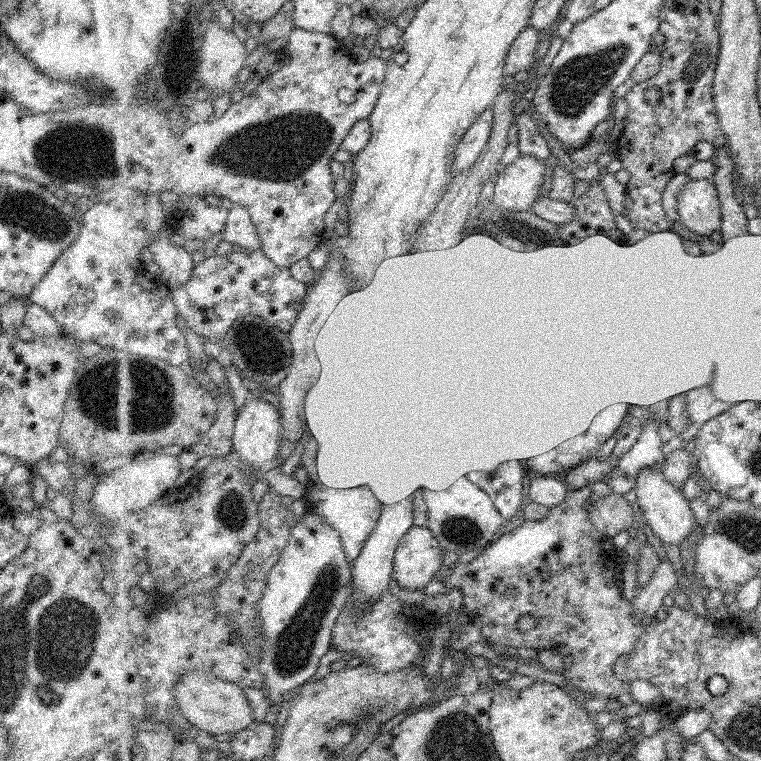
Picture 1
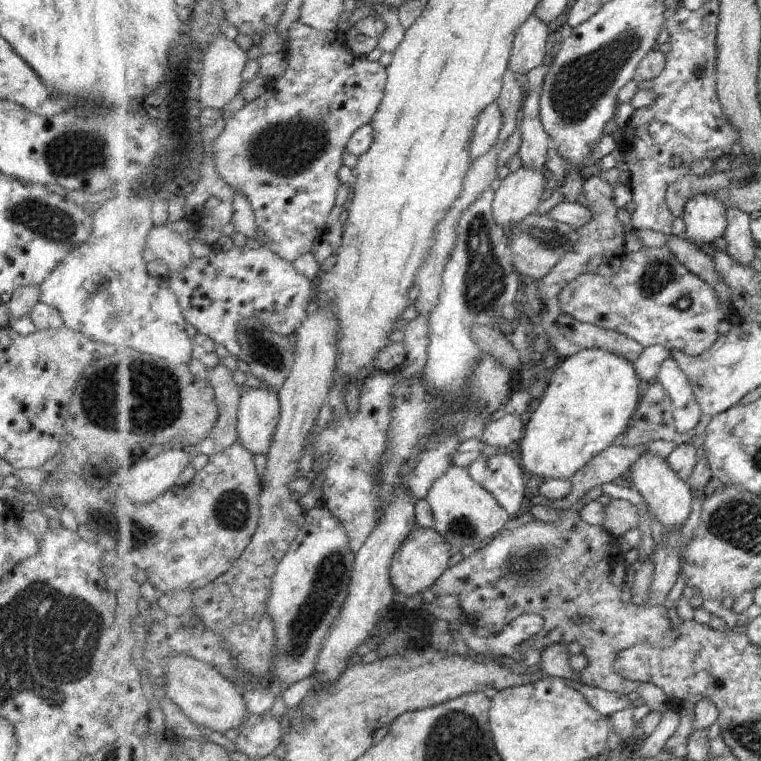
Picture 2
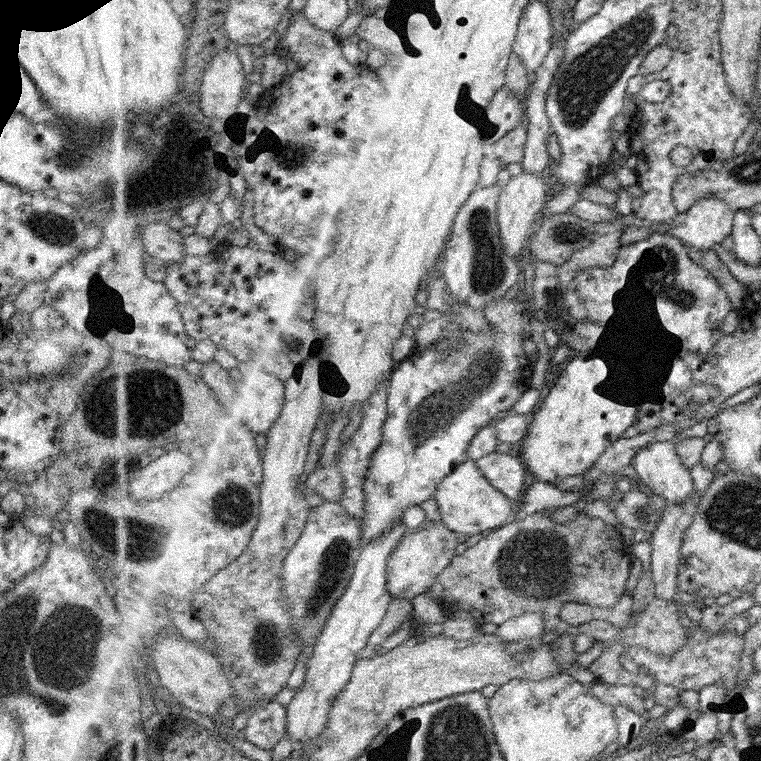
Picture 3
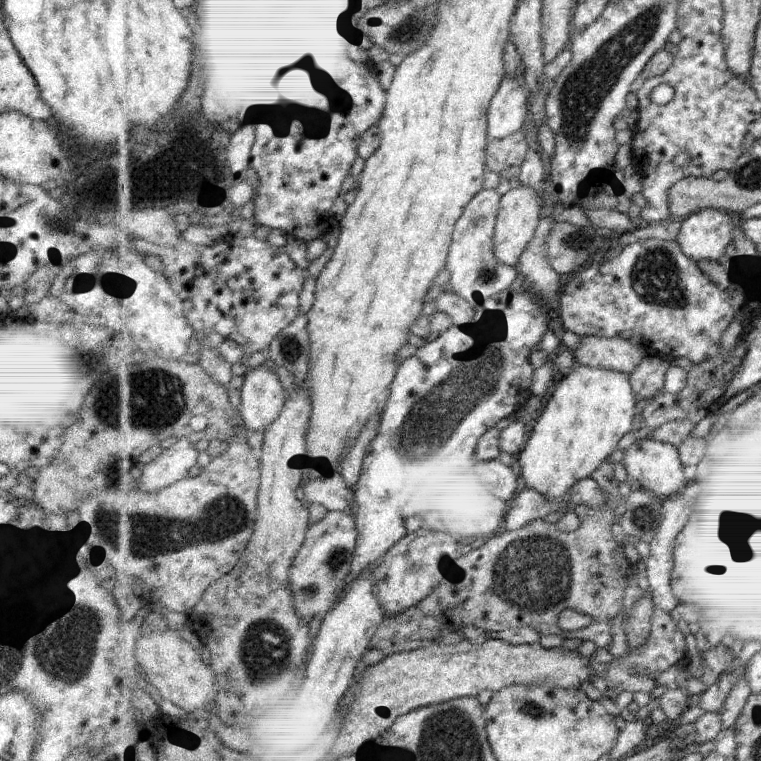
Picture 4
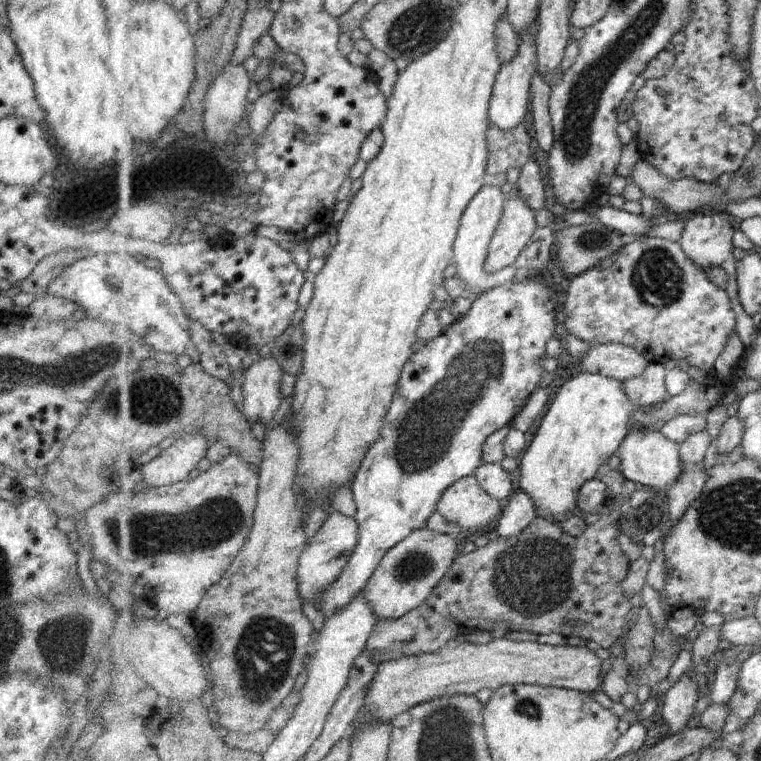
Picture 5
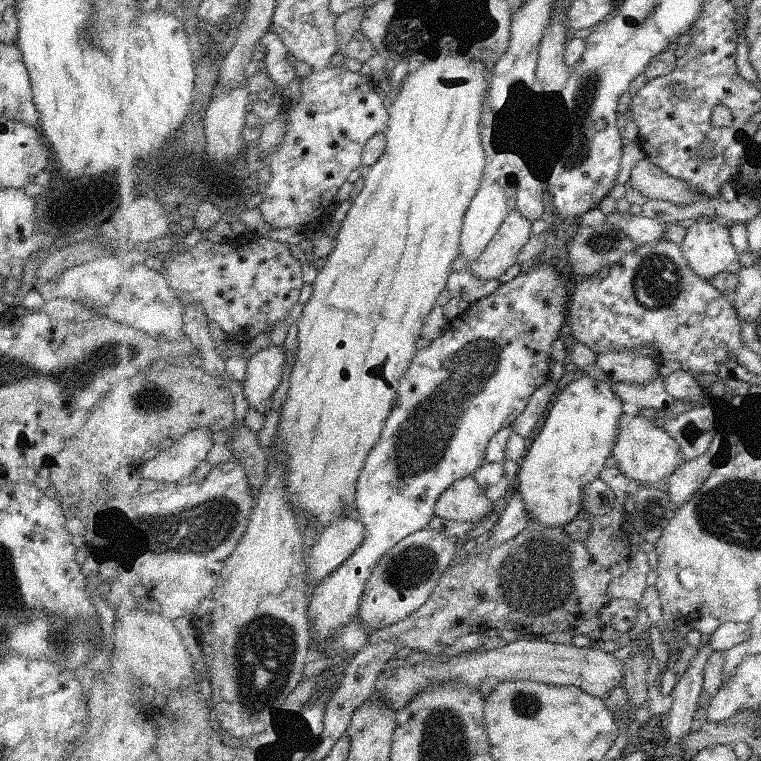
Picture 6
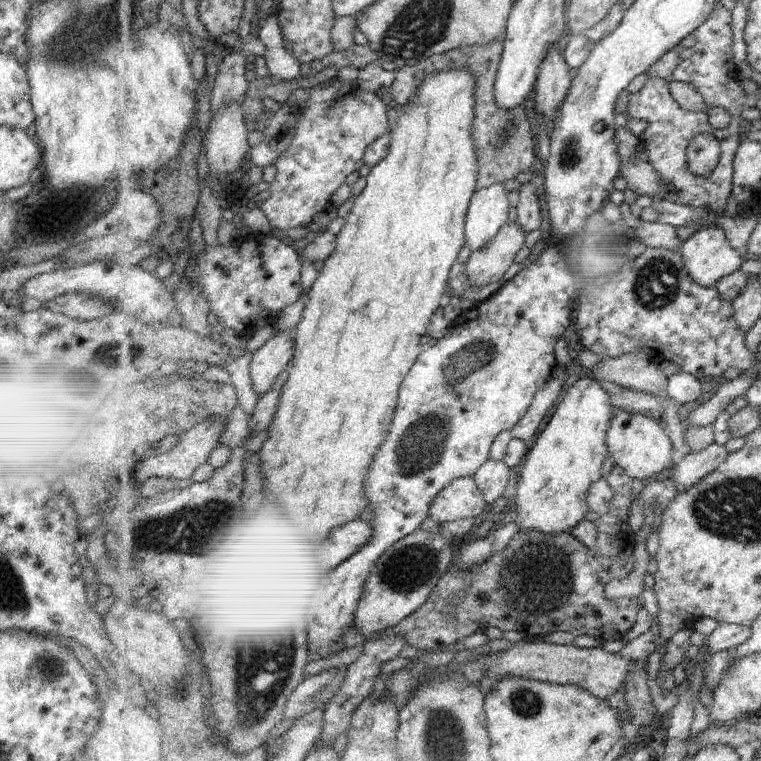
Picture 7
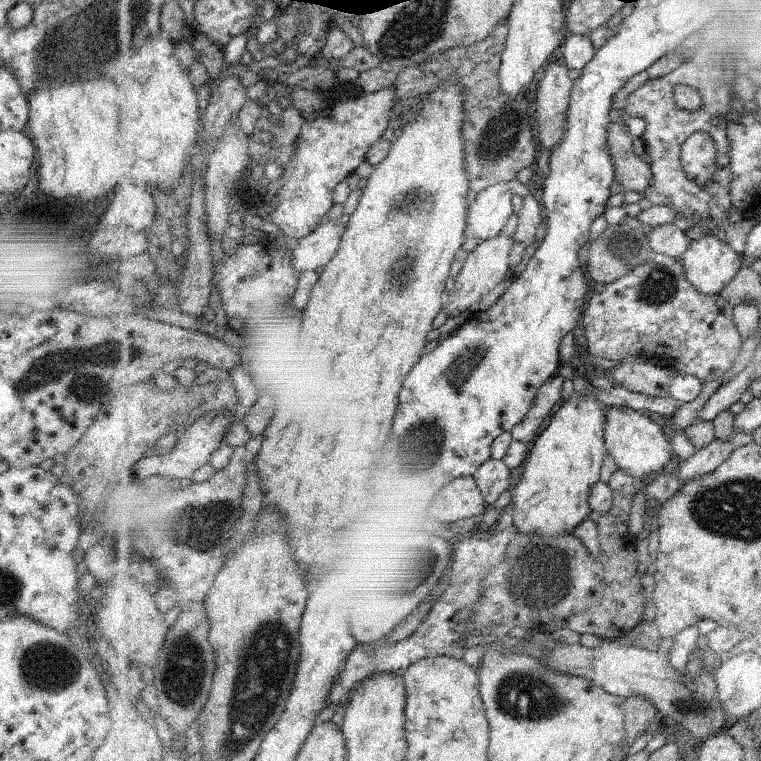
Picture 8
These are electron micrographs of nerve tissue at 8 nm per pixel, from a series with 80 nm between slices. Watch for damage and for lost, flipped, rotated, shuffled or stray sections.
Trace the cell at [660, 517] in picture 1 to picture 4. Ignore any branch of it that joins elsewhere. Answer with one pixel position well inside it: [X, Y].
[656, 467]

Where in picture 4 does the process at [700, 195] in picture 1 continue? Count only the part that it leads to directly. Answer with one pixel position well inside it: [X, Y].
[704, 236]

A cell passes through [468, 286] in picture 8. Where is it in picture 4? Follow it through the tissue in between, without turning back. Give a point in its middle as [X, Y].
[520, 214]

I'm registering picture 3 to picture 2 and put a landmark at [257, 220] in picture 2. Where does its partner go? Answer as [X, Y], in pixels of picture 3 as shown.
[254, 226]

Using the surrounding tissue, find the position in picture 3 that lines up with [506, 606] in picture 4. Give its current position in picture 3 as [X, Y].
[509, 600]

